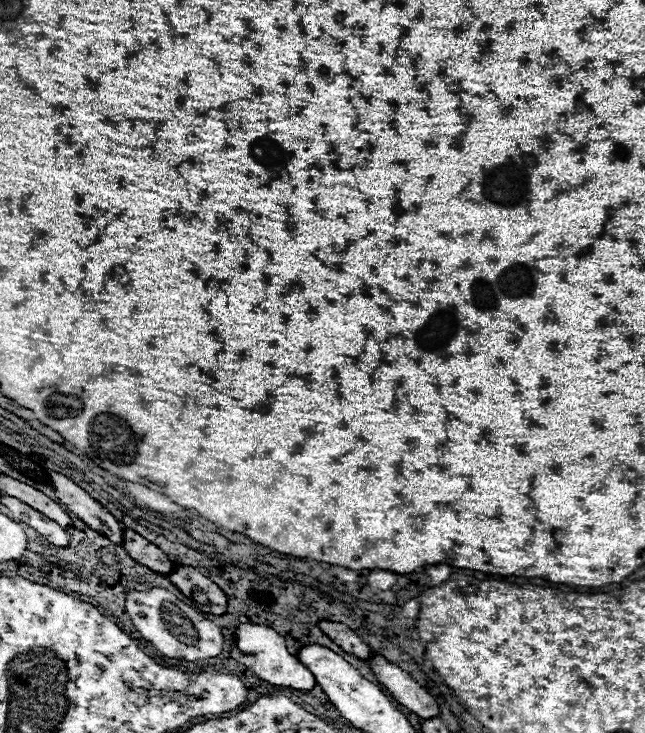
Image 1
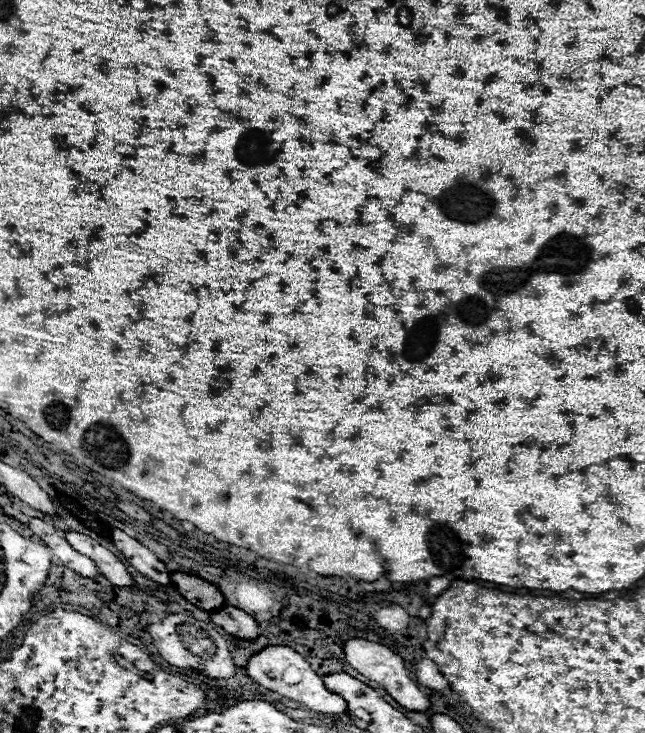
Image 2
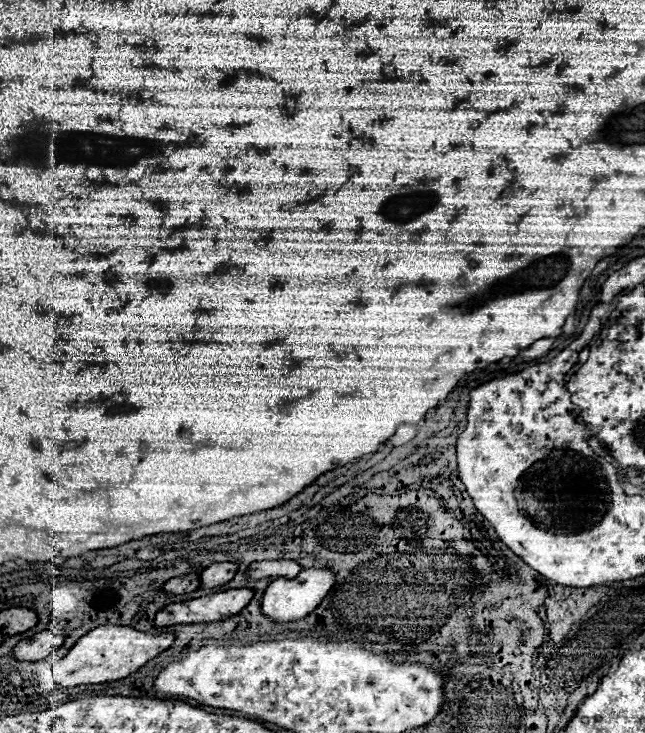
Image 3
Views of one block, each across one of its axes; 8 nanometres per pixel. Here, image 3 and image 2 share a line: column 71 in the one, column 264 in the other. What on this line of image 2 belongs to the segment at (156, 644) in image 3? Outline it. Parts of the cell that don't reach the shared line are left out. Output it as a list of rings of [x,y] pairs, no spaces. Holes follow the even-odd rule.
[[[268,646],[262,652],[254,654],[248,660],[246,672],[260,686],[264,686],[264,688],[268,688],[272,692],[278,692],[278,694],[282,694],[282,696],[286,696],[290,700],[296,700],[296,702],[304,704],[308,710],[322,712],[322,714],[344,714],[348,710],[348,704],[344,702],[344,698],[330,692],[324,686],[322,678],[310,668],[310,664],[298,652],[294,652],[288,646]]]

